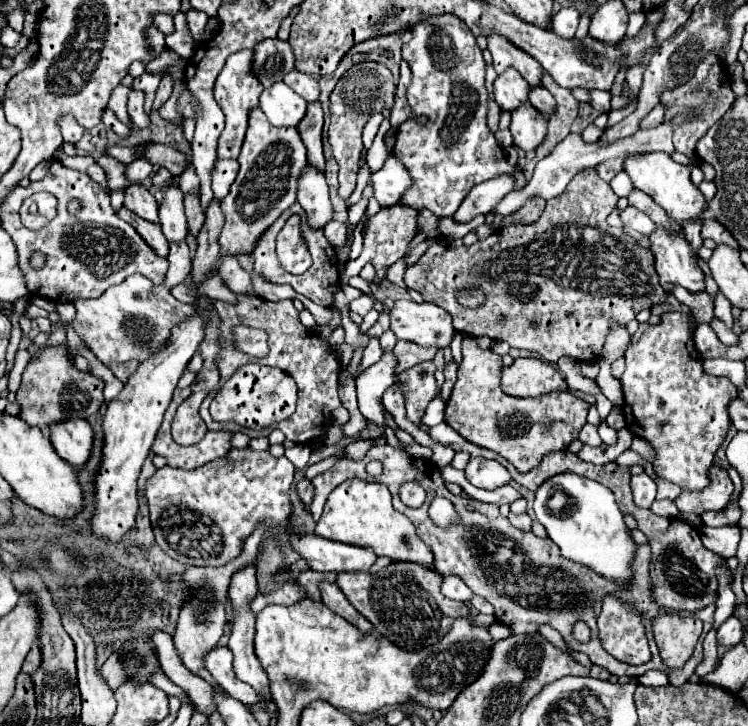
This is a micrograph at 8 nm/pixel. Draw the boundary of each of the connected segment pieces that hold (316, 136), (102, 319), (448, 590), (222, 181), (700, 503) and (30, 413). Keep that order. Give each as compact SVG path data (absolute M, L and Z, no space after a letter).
M316 101L314 105L308 105L306 117L300 121L298 131L302 135L302 141L308 149L308 163L318 169L324 171L324 153L322 153L322 107Z
M130 275L120 285L110 287L98 299L78 299L76 319L72 323L80 339L90 345L92 353L102 361L144 361L150 353L156 353L158 347L170 337L170 329L194 313L192 305L184 305L170 295L170 285L154 285L144 275Z
M444 577L444 581L442 581L442 593L448 599L462 601L462 603L468 603L470 597L472 597L470 589L466 587L466 583L460 577Z
M216 161L212 169L212 191L214 199L220 201L228 193L230 185L234 183L238 173L238 163L236 161Z
M712 465L710 471L710 485L702 491L682 491L674 503L680 511L692 511L692 513L706 513L706 511L722 511L728 503L728 497L732 495L732 479L728 477L726 469Z
M66 345L44 347L42 355L36 361L32 361L22 373L22 385L16 391L16 401L20 405L18 417L28 425L40 427L44 431L50 425L68 419L86 419L98 413L100 405L104 403L102 389L104 389L102 379L88 373L78 373L78 369L74 369L74 365L66 361Z

